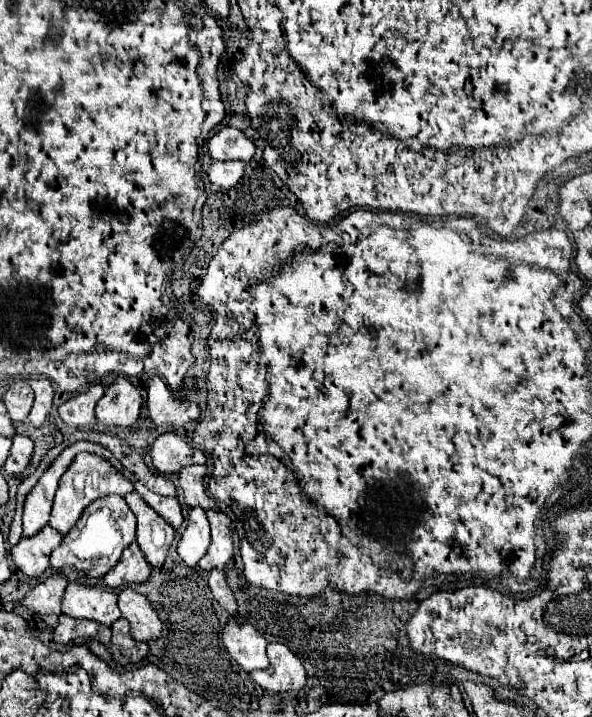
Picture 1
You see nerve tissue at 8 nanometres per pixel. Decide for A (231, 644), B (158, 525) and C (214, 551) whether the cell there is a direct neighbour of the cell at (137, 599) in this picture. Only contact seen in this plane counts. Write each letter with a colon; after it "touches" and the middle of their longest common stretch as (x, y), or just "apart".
A: apart
B: apart
C: apart

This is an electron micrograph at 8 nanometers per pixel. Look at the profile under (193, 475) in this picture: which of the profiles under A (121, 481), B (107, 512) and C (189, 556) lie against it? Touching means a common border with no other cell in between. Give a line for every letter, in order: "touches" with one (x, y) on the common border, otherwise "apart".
A: apart
B: apart
C: touches (199, 507)

